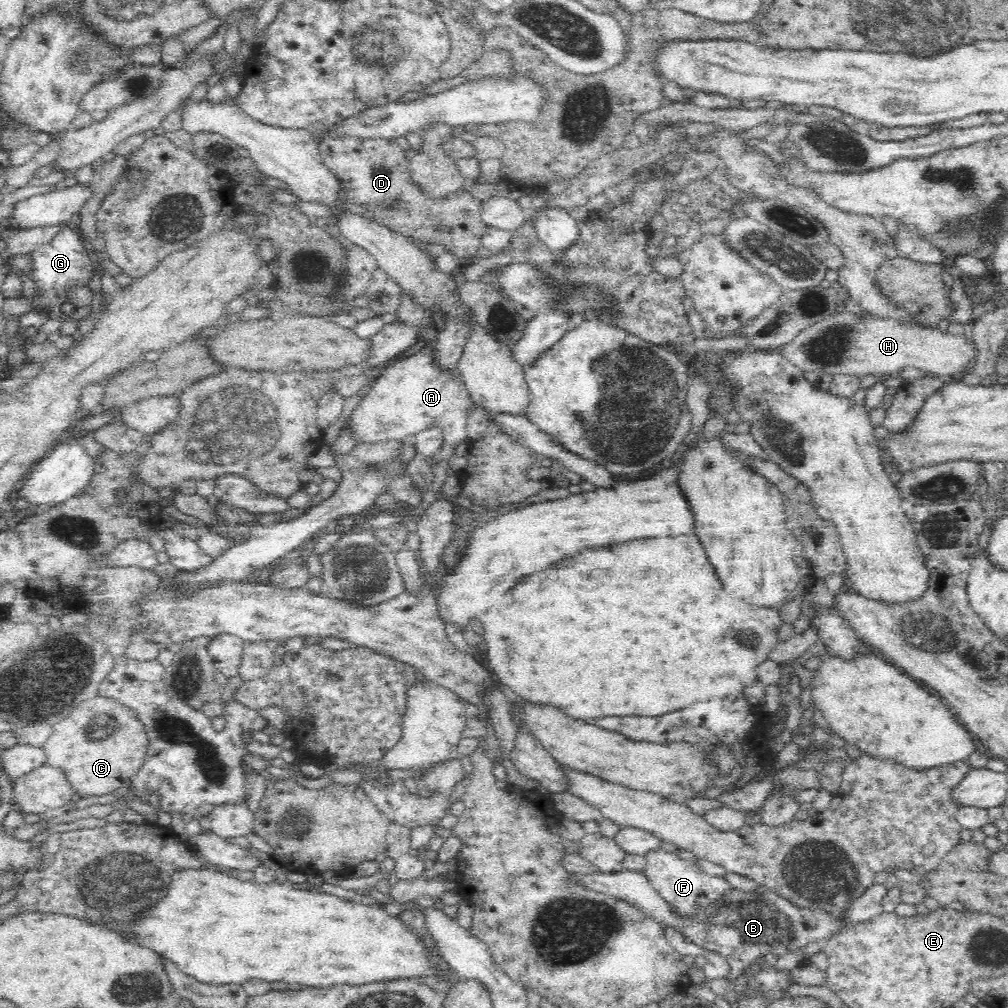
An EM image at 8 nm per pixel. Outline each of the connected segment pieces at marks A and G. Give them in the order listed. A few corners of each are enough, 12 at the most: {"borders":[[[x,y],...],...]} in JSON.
{"borders":[[[429,335],[384,365],[346,425],[350,439],[403,442],[432,426],[434,466],[467,440],[458,370],[431,363]],[[77,229],[33,250],[30,281],[42,308],[59,290],[88,282],[93,266]]]}

